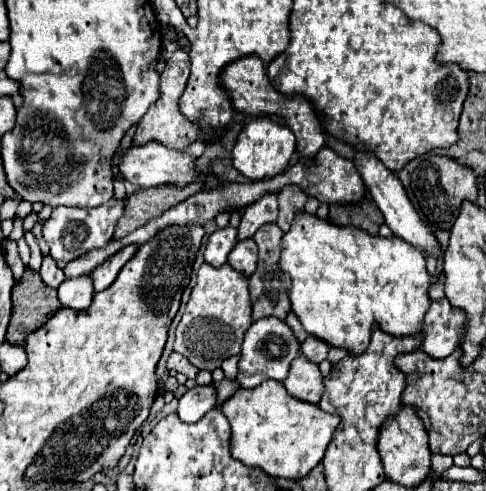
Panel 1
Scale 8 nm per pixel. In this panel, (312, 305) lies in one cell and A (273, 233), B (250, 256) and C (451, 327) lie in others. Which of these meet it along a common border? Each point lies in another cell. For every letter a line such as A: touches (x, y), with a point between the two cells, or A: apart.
A: touches (285, 272)
B: apart
C: touches (424, 319)

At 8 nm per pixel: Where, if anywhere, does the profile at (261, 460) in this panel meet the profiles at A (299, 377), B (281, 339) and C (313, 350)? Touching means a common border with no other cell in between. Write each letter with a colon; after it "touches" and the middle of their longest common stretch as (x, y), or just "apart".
A: touches (295, 397)
B: touches (259, 383)
C: apart

